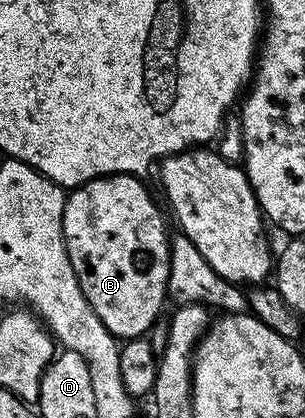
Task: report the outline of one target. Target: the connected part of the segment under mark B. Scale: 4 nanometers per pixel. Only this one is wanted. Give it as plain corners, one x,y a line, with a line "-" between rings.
111,175
108,177
93,177
90,181
82,185
73,186
67,192
66,202
64,203
64,239
66,240
66,250
68,259
72,263
72,271
76,271
76,279
80,283
80,291
84,299
88,299
90,309
96,311
100,323
108,327
108,331
116,339
129,339
141,337
149,334
159,320
158,312
162,309
162,304
167,304
166,284
168,283
168,271
170,270
170,238
171,230
166,230
166,221
162,218
162,213
158,210
158,205
154,202
154,197
141,185
139,178
134,175

